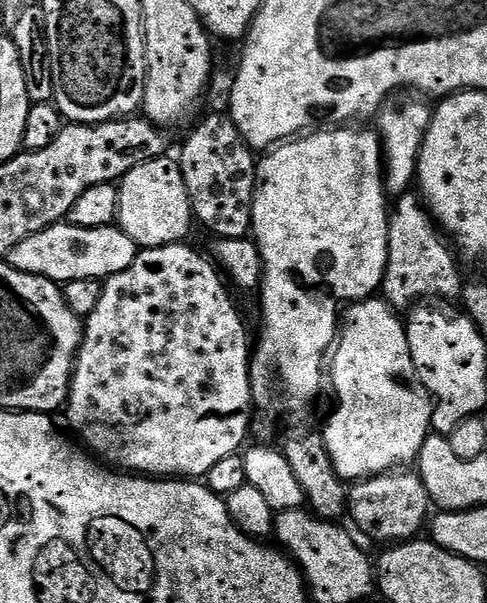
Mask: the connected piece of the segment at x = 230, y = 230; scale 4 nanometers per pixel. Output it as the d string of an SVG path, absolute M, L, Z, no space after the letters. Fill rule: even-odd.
M228 112L207 114L186 135L179 156L183 183L187 183L196 224L210 229L214 238L250 236L257 190L257 162L254 150L250 149L243 135L239 135L239 127L235 127Z

